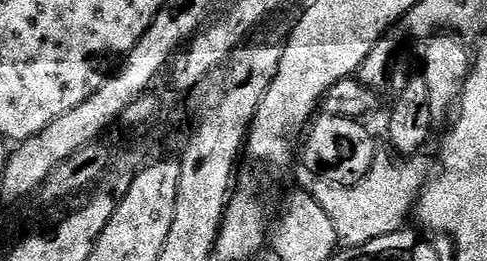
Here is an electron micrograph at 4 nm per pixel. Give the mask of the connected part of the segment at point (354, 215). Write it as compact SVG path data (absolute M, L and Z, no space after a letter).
M382 149L377 152L374 165L372 165L370 169L370 173L368 173L367 177L365 177L362 181L356 183L353 186L338 185L337 182L330 181L329 179L323 177L315 178L317 180L313 183L312 187L310 186L310 193L315 198L315 200L318 201L320 205L322 205L322 209L325 209L327 211L327 215L331 217L332 221L334 221L337 230L342 231L343 236L345 233L345 235L348 237L354 237L353 239L357 240L357 242L359 243L365 243L368 240L377 239L378 237L386 236L392 232L401 230L407 224L405 223L406 219L408 217L409 219L411 218L413 209L415 208L416 203L419 202L421 192L427 186L429 179L435 174L435 171L438 167L438 161L435 156L430 157L428 155L424 155L428 153L417 153L409 156L409 158L407 159L399 159L397 156L394 156L391 152L388 152L387 150L385 151L386 152L384 152L384 149Z

